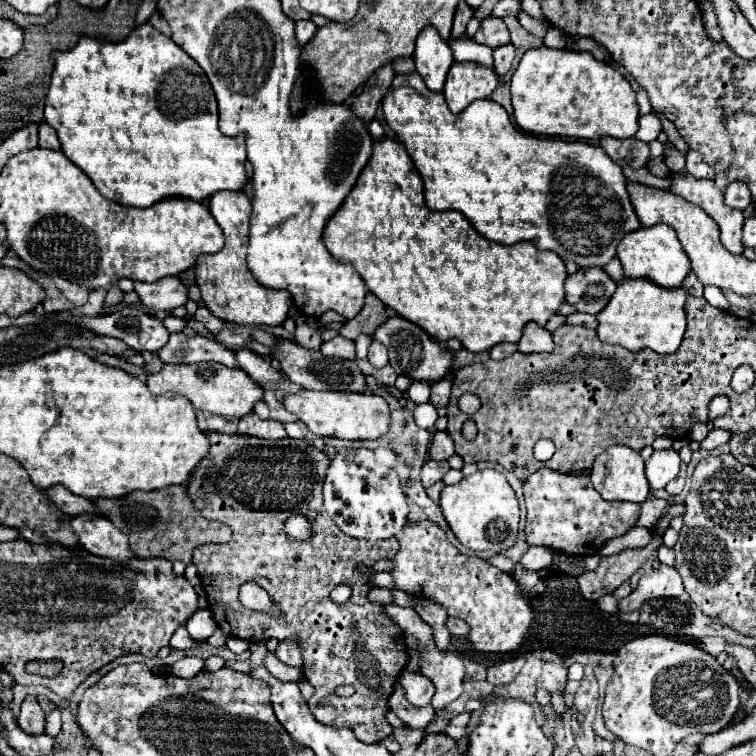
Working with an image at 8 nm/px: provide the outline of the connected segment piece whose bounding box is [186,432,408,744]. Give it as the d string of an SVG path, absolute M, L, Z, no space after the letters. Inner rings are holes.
M204 432L204 434L210 440L210 452L198 462L198 466L190 474L186 490L196 510L200 510L204 518L220 520L232 528L232 540L228 544L200 546L198 552L194 552L194 564L204 584L214 620L218 622L222 632L226 632L226 636L240 636L242 640L248 640L248 642L270 640L270 638L286 640L292 634L302 636L302 646L304 646L302 674L314 686L314 696L308 702L314 718L328 726L350 728L362 742L368 742L368 744L382 742L392 734L392 726L386 720L386 712L390 710L388 698L392 694L394 682L398 680L398 676L402 674L408 662L408 654L406 654L406 644L402 642L404 632L398 628L398 624L392 622L380 610L382 604L374 604L366 600L366 594L370 590L368 586L370 578L360 578L356 574L356 566L366 564L372 568L374 562L386 556L394 556L398 550L398 540L396 538L376 540L372 546L368 540L348 538L332 522L332 518L316 520L316 516L322 516L324 512L322 482L330 464L330 458L322 450L314 446L304 446L302 442L294 442L294 440L266 442L254 436L240 436L240 434L232 434L232 436L218 434L218 432ZM290 512L308 514L314 526L314 536L310 540L296 542L296 540L284 538L282 524ZM244 582L256 582L264 590L268 590L270 596L280 606L280 610L284 612L284 616L270 618L264 612L246 610L238 600L238 588ZM336 584L346 584L352 588L352 596L348 602L336 604L330 600L330 592L336 588ZM344 684L354 686L356 692L348 698L332 696L330 702L322 704L324 694L334 694L334 690Z

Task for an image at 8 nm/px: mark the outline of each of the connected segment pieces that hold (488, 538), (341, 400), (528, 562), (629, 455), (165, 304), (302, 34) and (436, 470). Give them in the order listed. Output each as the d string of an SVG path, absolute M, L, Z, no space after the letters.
M478 470L472 476L462 478L454 486L444 486L440 496L442 514L456 534L456 538L470 550L492 550L506 552L516 544L520 506L518 498L498 470Z
M298 390L284 400L286 410L294 412L316 436L334 436L346 440L376 440L388 432L392 422L386 400L378 394L356 392L314 392Z
M530 546L526 556L520 560L520 564L528 570L540 570L540 568L548 568L548 562L552 560L554 560L552 550L544 550L542 546Z
M622 444L604 450L594 460L590 478L604 500L644 502L650 494L642 456Z
M178 276L160 278L156 282L136 282L134 290L150 310L172 312L188 302L188 286Z
M300 20L300 22L296 22L296 40L298 40L298 44L306 46L306 42L312 40L316 30L318 30L318 26L312 20Z
M426 460L422 466L422 484L424 488L430 488L434 482L442 480L444 474L450 470L448 462L434 462L434 460Z

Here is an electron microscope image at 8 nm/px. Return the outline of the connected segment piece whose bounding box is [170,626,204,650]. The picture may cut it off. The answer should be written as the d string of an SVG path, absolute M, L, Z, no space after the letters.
M180 626L180 628L174 632L172 640L170 640L170 646L172 646L172 648L178 648L178 650L196 648L196 646L200 646L200 644L204 644L204 642L194 640L194 638L192 638L192 636L186 632L186 628L184 628L184 626Z

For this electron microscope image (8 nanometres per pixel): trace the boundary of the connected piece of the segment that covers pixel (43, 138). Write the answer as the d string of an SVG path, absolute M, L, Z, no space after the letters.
M46 122L40 124L40 144L38 144L38 146L42 146L42 148L52 148L52 150L60 150L58 136L56 136L56 132L54 132Z

